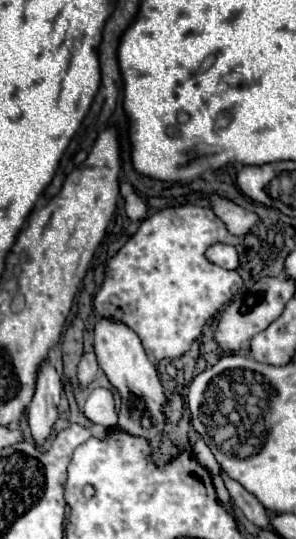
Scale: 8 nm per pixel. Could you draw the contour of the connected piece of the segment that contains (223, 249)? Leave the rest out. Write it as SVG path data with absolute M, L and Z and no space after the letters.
M211 244L205 256L209 262L225 270L235 270L239 266L239 252L235 250L235 246L229 246L229 244Z

